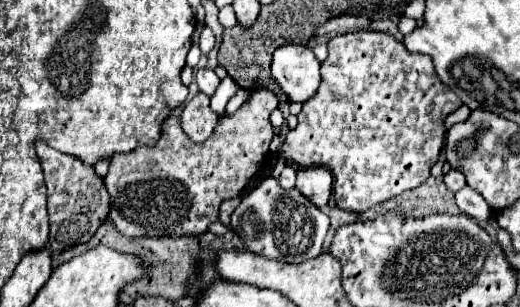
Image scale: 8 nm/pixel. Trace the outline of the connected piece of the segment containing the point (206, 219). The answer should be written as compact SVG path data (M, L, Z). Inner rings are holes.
M252 90L250 98L230 116L222 116L212 136L196 144L192 142L182 126L180 118L170 116L162 128L162 140L148 148L142 146L128 154L116 154L110 162L110 170L104 178L106 190L110 194L110 220L116 230L124 236L186 236L186 234L202 234L208 226L218 220L218 208L224 200L240 196L250 180L260 170L264 158L268 156L268 144L274 138L272 124L268 120L270 112L278 106L278 98L270 90Z

